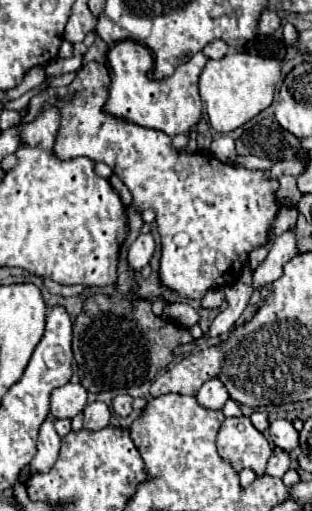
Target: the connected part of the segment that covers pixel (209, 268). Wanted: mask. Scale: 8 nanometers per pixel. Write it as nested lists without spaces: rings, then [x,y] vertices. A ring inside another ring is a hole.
[[[90,61],[80,67],[80,71],[76,73],[70,85],[50,87],[40,95],[32,97],[22,117],[22,125],[34,121],[44,109],[56,107],[60,111],[60,129],[52,149],[54,155],[64,161],[76,159],[76,157],[88,157],[92,161],[106,163],[130,189],[134,197],[132,205],[138,211],[152,209],[156,213],[156,225],[162,239],[160,279],[166,287],[180,293],[182,297],[202,299],[208,289],[226,287],[238,281],[238,273],[244,267],[248,253],[268,239],[268,229],[272,227],[272,221],[280,207],[274,195],[278,189],[278,181],[264,179],[262,171],[250,171],[238,165],[222,163],[214,155],[204,155],[204,153],[184,155],[174,151],[170,145],[170,137],[166,133],[148,129],[106,113],[104,103],[108,99],[108,87],[110,87],[108,67],[102,63]]]

